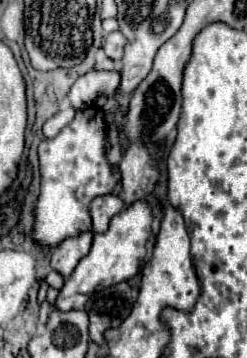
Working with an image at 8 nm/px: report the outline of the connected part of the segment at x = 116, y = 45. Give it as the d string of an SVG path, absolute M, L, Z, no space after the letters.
M112 31L112 33L108 33L108 35L104 37L102 49L104 49L104 53L106 53L112 61L120 61L120 59L122 59L124 45L126 45L126 39L122 39L122 33L120 33L120 31Z

